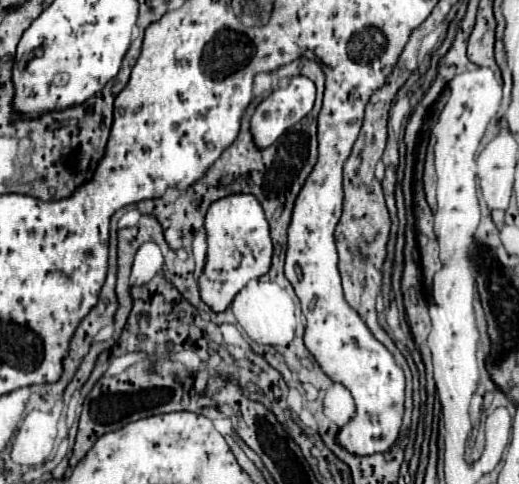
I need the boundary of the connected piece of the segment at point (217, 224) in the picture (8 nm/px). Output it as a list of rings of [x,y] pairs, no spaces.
[[[231,194],[209,206],[205,230],[209,250],[205,268],[199,276],[199,294],[213,312],[223,312],[249,280],[261,278],[269,272],[273,256],[269,222],[263,206],[253,194]]]

